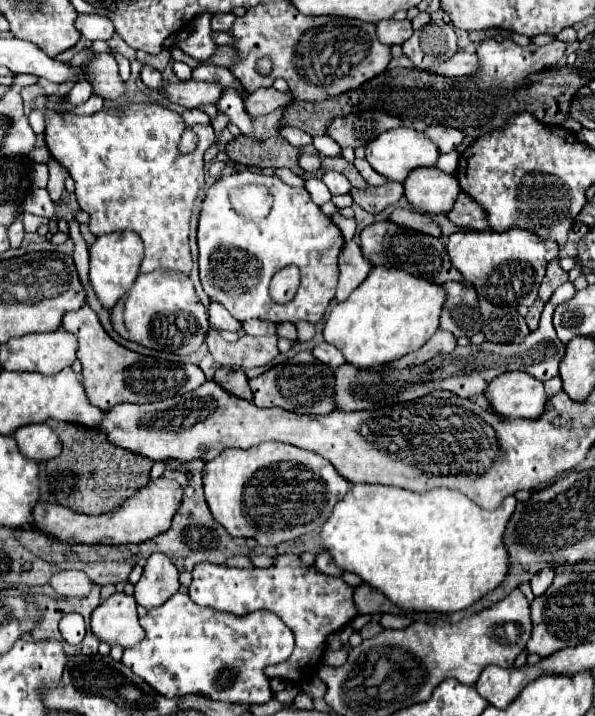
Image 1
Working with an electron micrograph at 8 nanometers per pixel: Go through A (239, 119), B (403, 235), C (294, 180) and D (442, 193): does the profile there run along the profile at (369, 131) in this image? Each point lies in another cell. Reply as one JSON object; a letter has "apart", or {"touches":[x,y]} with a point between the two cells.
{"A":"apart","B":"apart","C":"apart","D":"apart"}

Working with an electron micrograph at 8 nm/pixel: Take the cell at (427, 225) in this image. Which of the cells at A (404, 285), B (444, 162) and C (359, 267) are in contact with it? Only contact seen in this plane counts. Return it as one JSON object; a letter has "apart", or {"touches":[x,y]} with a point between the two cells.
{"A":"apart","B":"apart","C":"apart"}

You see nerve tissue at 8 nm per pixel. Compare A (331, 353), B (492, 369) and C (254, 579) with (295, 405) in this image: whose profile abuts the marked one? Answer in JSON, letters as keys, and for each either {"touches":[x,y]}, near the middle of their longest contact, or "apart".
{"A":{"touches":[322,362]},"B":{"touches":[332,390]},"C":"apart"}

